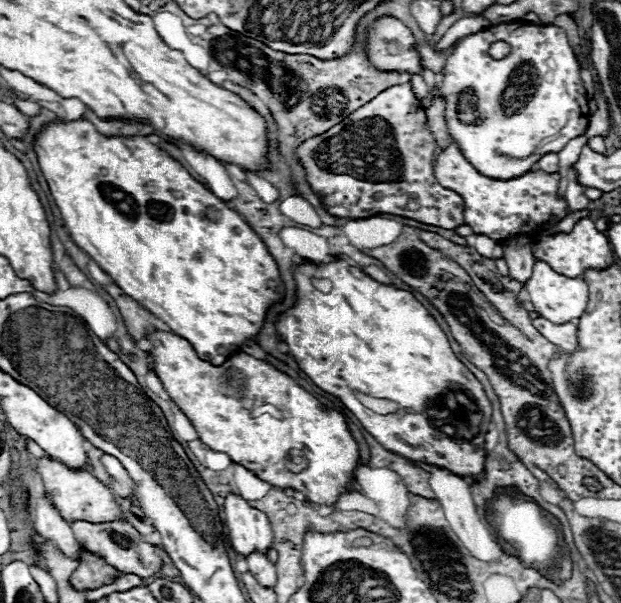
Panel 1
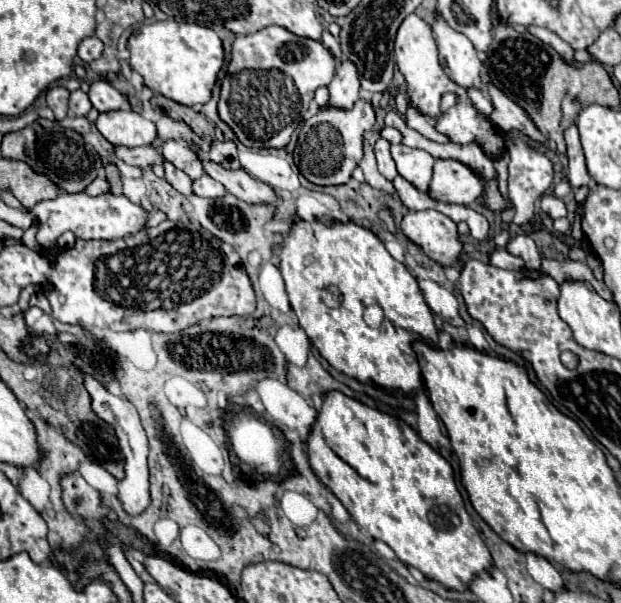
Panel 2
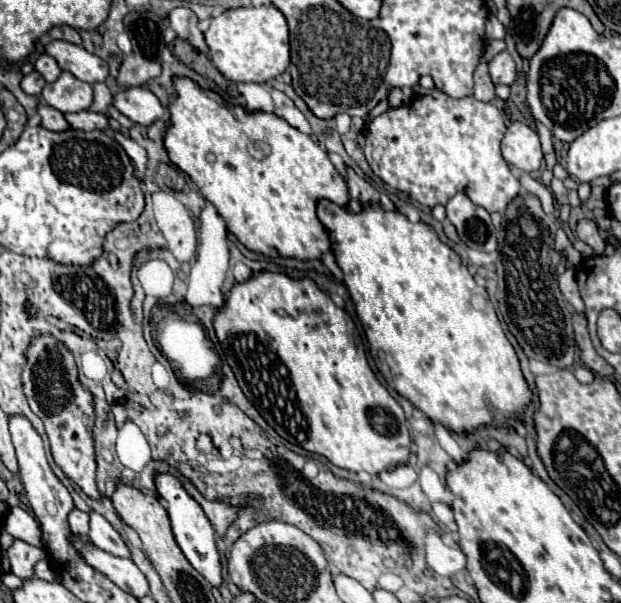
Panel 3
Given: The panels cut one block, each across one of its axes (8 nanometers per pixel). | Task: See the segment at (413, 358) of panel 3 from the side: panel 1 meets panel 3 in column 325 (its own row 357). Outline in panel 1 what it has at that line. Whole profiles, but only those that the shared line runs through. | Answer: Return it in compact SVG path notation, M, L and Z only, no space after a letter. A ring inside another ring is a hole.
M86 118L50 122L42 132L36 132L34 152L70 238L122 288L124 294L156 314L174 334L188 340L202 360L216 366L246 340L254 340L268 306L282 300L284 286L266 244L224 200L192 178L172 156L146 136L102 136ZM146 182L154 182L158 190L154 194L146 192ZM206 206L218 208L218 222L204 220ZM196 252L202 254L200 262L194 258Z

